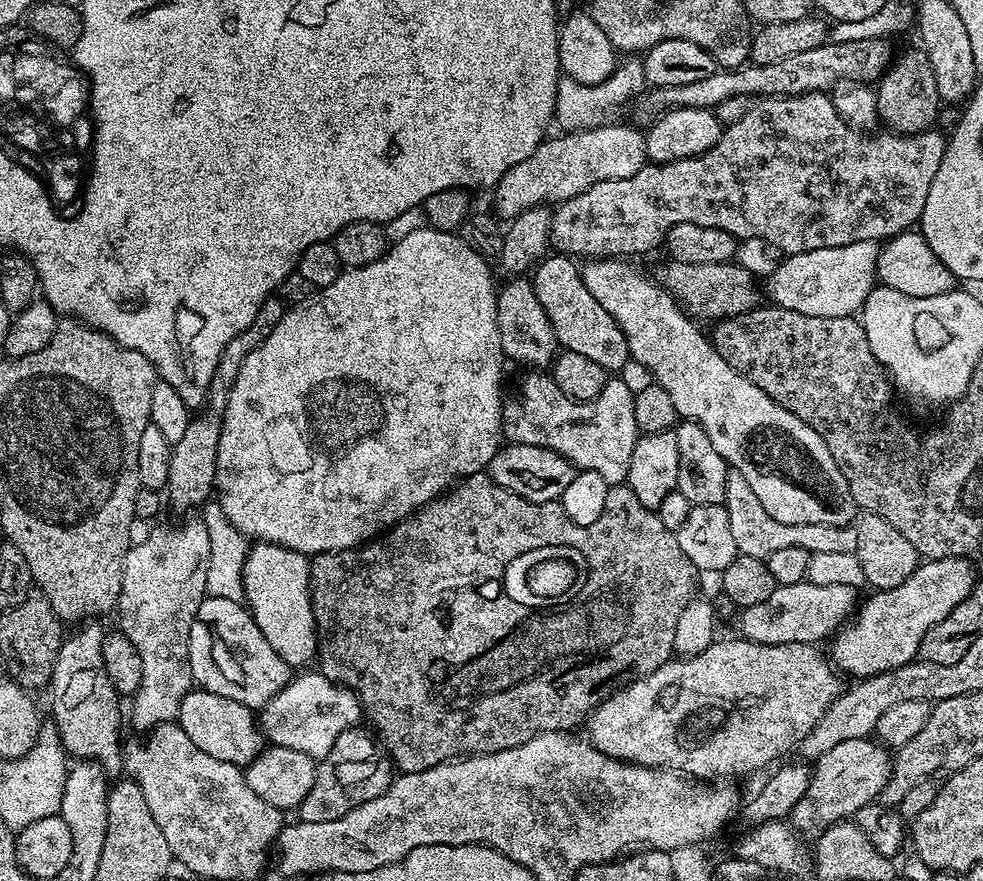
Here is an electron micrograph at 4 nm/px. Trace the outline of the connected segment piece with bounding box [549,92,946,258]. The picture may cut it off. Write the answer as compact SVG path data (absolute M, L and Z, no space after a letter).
M807 92L801 96L773 96L753 103L750 114L738 122L727 125L721 131L718 142L710 150L697 156L671 160L665 164L645 164L638 174L630 178L618 178L598 182L590 186L590 190L582 190L569 200L559 201L555 205L552 221L550 222L549 241L557 253L573 258L636 258L643 252L652 252L656 247L663 245L668 238L668 231L682 222L694 222L698 226L710 226L714 230L726 230L726 234L735 236L737 241L746 238L762 238L779 248L781 253L805 252L806 250L822 250L834 246L850 246L850 242L877 242L887 241L899 232L909 231L913 226L919 225L922 210L926 210L926 197L930 194L930 186L934 183L934 174L938 174L938 166L942 166L942 154L946 143L945 133L929 130L901 134L891 130L873 131L865 134L859 128L852 128L843 120L842 115L835 109L835 102L831 95L823 92Z

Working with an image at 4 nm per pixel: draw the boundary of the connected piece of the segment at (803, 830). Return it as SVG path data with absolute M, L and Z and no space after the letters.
M850 738L850 742L842 742L838 746L834 746L834 750L823 752L811 769L812 781L806 794L802 794L802 800L792 810L790 823L793 829L801 837L815 838L830 826L834 826L839 820L855 817L856 812L862 810L862 806L873 803L879 797L892 773L892 762L893 757L890 755L889 749L872 738Z

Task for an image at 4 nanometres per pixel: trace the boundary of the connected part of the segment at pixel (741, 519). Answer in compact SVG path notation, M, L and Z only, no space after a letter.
M729 471L726 478L726 494L723 502L726 514L730 514L730 531L734 537L734 546L741 556L767 560L774 550L782 550L783 547L802 546L807 552L845 553L856 551L858 546L858 534L852 524L846 526L826 526L825 524L787 524L778 522L778 518L770 518L758 502L754 490L750 490L750 482L742 478L742 474Z

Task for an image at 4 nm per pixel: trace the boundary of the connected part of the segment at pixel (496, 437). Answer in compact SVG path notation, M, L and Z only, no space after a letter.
M426 226L422 230L414 230L414 234L409 234L407 238L395 241L382 258L378 258L361 268L350 268L341 271L340 277L329 288L321 288L312 297L306 297L304 300L293 303L293 308L291 305L285 311L283 318L278 322L278 326L269 328L268 336L265 340L254 350L250 350L250 354L246 354L246 358L242 362L242 370L238 370L238 378L234 378L234 390L228 392L228 401L224 407L224 414L220 422L220 441L216 447L218 458L216 459L215 491L218 493L218 501L223 513L226 514L226 518L233 523L233 526L244 537L265 544L281 544L284 548L289 548L295 552L303 552L309 558L318 555L319 552L337 552L347 548L359 548L361 544L376 539L377 536L387 532L389 528L396 527L401 520L412 515L423 504L428 504L445 490L453 487L457 477L472 476L475 472L483 472L487 469L488 464L502 444L500 363L505 363L506 360L504 351L500 349L498 310L496 309L498 284L497 281L492 281L492 272L488 269L488 264L489 261L481 256L472 245L466 243L456 232L443 232Z

